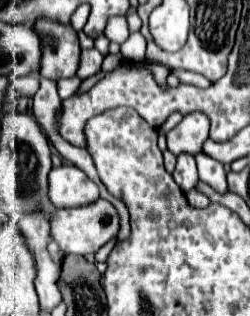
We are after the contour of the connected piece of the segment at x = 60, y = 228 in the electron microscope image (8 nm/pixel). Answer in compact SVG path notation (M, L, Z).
M96 200L82 208L56 208L54 222L50 224L50 238L58 242L64 254L84 256L90 252L98 252L98 248L104 246L116 234L118 234L118 214L114 206L106 200Z

